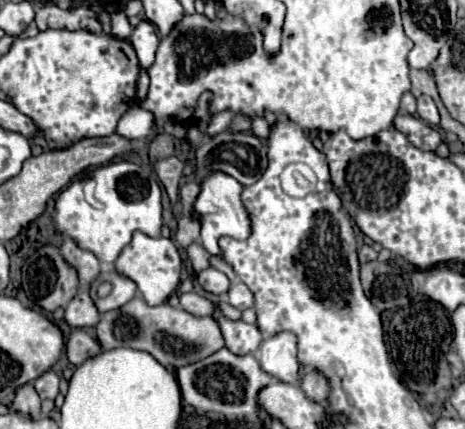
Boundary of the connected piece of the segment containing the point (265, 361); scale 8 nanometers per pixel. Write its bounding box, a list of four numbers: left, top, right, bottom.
[260,331,298,383]

